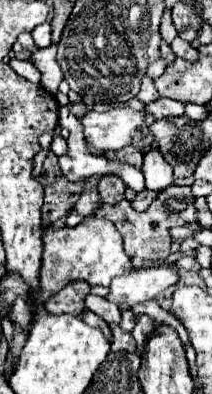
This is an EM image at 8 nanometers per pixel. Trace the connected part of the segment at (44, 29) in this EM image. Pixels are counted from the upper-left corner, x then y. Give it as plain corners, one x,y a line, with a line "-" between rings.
49,23
39,25
31,35
33,35
37,47
49,47
51,45
51,25

